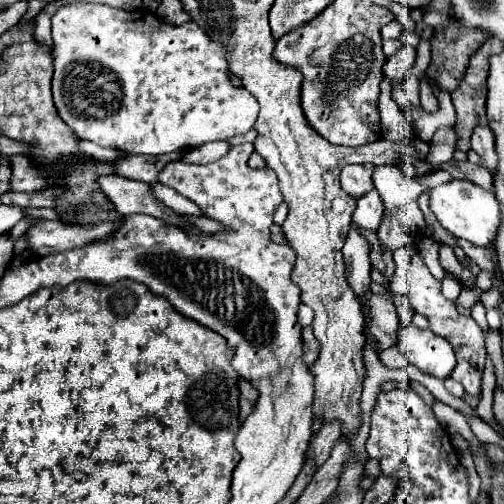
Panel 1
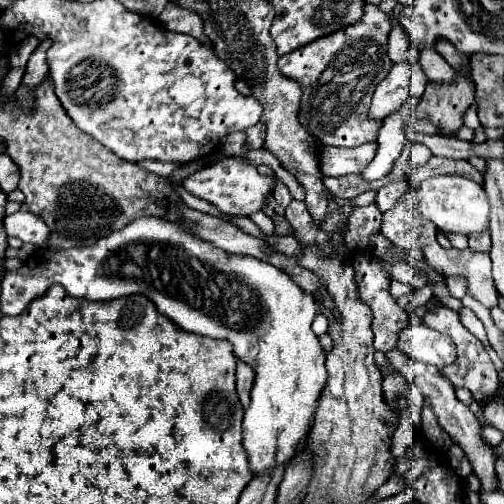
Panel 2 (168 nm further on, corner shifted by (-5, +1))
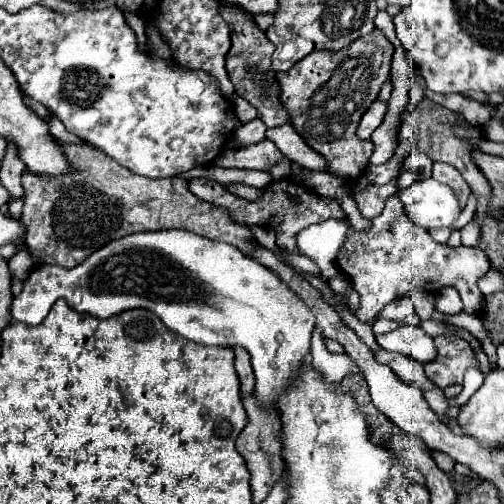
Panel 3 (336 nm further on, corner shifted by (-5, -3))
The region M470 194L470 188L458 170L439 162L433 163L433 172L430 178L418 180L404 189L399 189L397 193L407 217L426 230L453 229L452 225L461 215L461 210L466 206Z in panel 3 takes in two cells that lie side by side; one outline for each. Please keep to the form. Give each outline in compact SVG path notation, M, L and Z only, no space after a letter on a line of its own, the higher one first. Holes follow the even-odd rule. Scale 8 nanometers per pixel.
M439 162L433 163L433 172L431 177L438 180L438 182L443 185L449 186L451 190L455 192L455 195L457 195L460 208L464 209L471 191L469 186L467 186L466 180L462 178L456 168Z
M433 177L418 180L397 193L407 217L426 230L447 228L461 215L459 199L449 186Z

